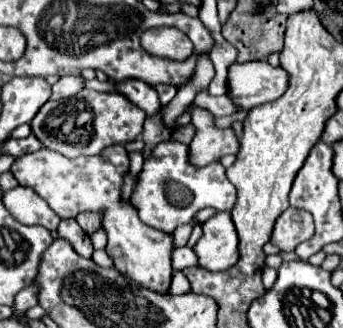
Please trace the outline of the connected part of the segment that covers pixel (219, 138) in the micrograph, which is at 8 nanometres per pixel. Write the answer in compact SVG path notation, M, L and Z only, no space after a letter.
M192 105L192 123L196 127L196 137L190 143L190 161L198 167L204 167L224 155L238 153L240 141L232 127L220 129L214 125L210 111Z

